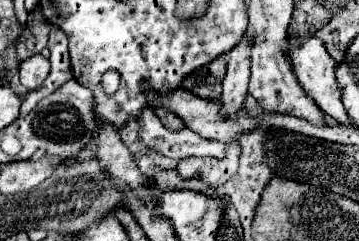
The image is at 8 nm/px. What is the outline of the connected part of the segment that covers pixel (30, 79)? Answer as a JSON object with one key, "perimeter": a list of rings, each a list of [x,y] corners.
{"perimeter":[[[36,54],[20,64],[20,82],[28,92],[38,90],[48,74],[50,74],[50,62],[42,54]]]}

